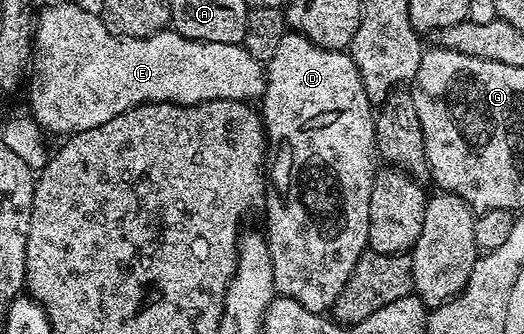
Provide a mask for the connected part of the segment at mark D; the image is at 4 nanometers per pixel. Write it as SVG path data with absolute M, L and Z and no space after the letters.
M284 33L281 45L277 45L277 53L266 60L265 74L267 84L261 96L261 114L263 117L263 131L267 134L270 147L269 166L265 171L265 212L267 211L267 248L269 257L273 261L273 281L276 292L285 298L292 298L303 305L305 309L320 313L327 313L334 308L337 297L345 289L349 277L353 273L353 265L368 250L369 237L369 193L375 184L377 170L377 152L375 150L375 111L371 98L365 93L365 85L361 85L361 73L357 73L357 65L351 60L347 51L325 49L304 35L298 33Z

